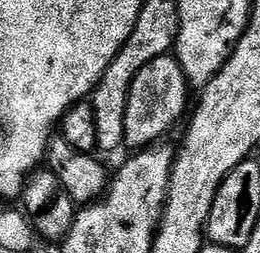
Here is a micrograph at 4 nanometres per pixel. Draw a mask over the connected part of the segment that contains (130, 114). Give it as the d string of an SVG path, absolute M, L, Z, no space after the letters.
M167 55L160 59L152 59L130 88L128 95L128 109L124 115L124 131L126 132L125 144L138 145L134 147L149 147L161 142L162 137L178 120L187 112L186 109L186 89L188 82L182 73L182 68L178 66L178 58Z

